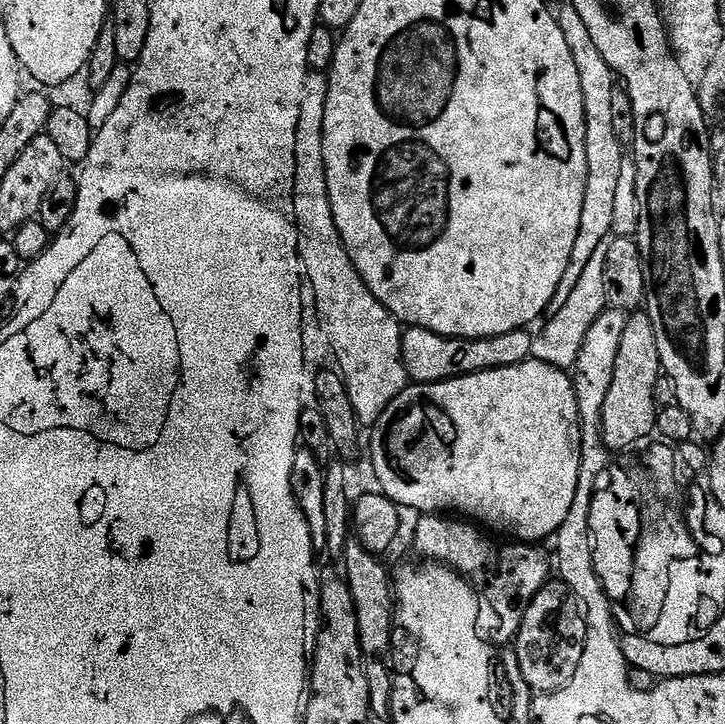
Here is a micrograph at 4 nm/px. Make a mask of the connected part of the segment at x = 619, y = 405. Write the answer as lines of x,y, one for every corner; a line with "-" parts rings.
632,314
625,319
624,329
622,330
622,340
618,342
618,358
614,358
614,374
613,377
610,378
610,388
606,390
606,400
604,405
602,406
602,416
600,422
600,433
604,436
604,444
610,450
616,450
616,448
624,448
620,450
628,450
626,448
630,447
631,444
636,444
640,439
643,438
644,435
649,431
650,433
656,427
656,413
658,411
658,407
654,398
654,388
655,388
655,380
662,374
662,369
660,366
660,359
658,358
658,350
656,349
656,343
654,342
654,326
650,322
650,318
646,314

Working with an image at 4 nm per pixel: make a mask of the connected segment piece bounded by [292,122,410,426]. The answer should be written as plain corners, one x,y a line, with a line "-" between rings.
301,123
295,134
295,174
292,179
292,214
300,217
300,250
306,260
312,284
315,284
316,296
319,297
320,315
323,316
324,327
331,335
341,367
345,390
352,403
352,410
361,425
371,426
386,410
386,406
398,394
409,387
408,371
402,362
400,337
402,325
396,317
389,314
386,306
374,298
374,294
366,286
366,282
358,274
356,267
350,262
348,252
338,234
338,226
330,210
330,198
326,186
326,166
322,158
322,134
319,123

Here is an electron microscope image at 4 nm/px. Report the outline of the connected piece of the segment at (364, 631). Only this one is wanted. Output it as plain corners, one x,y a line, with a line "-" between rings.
348,542
342,555
342,575
354,598
354,610
360,631
360,650
365,657
380,656
389,651
392,643
394,623
394,588
390,583
390,572
379,564
377,557
367,552
358,542

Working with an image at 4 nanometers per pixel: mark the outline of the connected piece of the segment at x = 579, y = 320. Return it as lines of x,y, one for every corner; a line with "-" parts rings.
600,236
596,246
588,254
588,259
581,265
580,275
576,277
576,283
572,285
564,300
559,303
551,301
551,312
547,317
548,322
540,332
533,335
531,344
531,357
535,360
546,362
555,368
565,370
575,367
577,354
580,353
582,342
589,332
590,326
597,320
601,312
605,311
605,282
602,279
604,273
605,244
607,239

